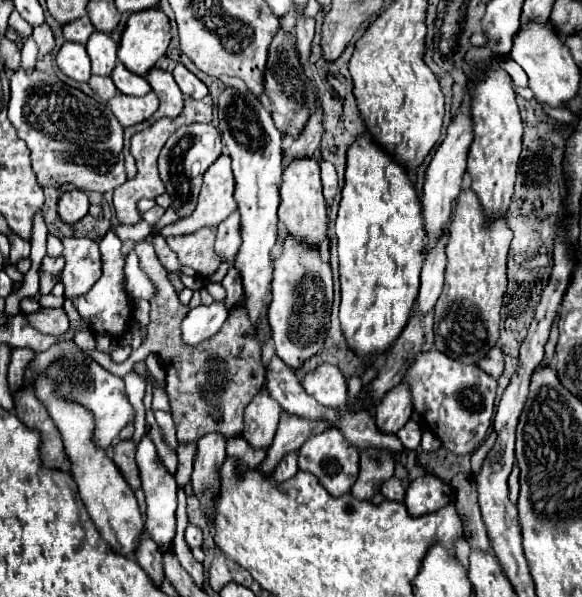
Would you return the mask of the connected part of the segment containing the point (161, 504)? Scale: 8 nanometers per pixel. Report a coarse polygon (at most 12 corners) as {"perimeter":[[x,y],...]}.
{"perimeter":[[144,436],[136,450],[146,532],[174,552],[176,482]]}

